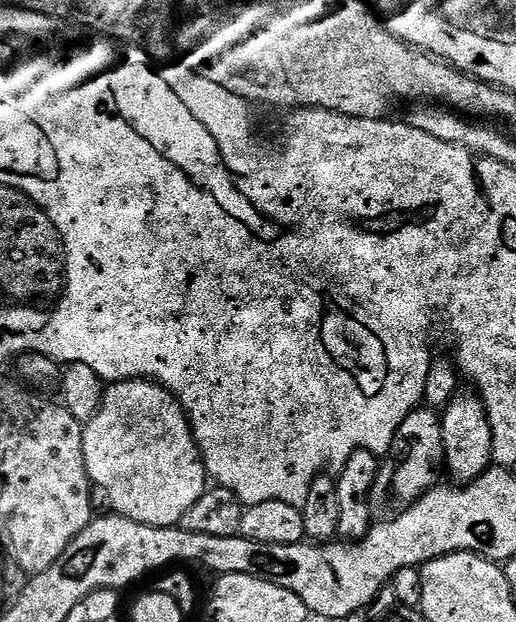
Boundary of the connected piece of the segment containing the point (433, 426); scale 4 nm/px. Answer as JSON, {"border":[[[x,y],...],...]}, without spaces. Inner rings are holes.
{"border":[[[424,406],[411,412],[402,422],[396,435],[394,457],[396,469],[392,472],[392,496],[400,506],[415,504],[417,500],[441,483],[440,471],[446,468],[448,450],[444,445],[444,425],[433,409]]]}

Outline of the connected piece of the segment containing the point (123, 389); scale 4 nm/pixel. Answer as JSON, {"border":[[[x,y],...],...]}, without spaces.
{"border":[[[117,380],[107,385],[104,404],[84,430],[84,457],[88,476],[97,489],[108,492],[117,513],[146,526],[175,528],[180,519],[210,487],[208,465],[192,432],[184,405],[154,380]]]}

